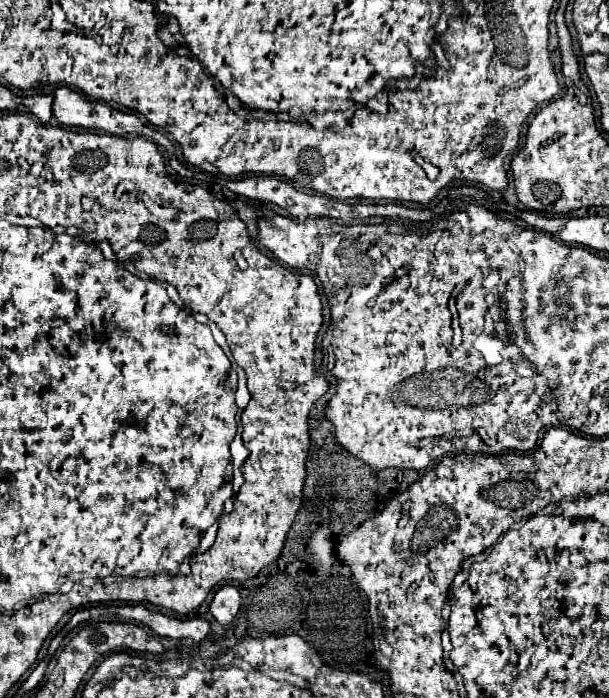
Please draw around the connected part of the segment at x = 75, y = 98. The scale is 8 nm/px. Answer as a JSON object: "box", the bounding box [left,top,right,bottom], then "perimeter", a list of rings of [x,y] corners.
{"box":[53,87,153,137],"perimeter":[[[59,87],[55,91],[53,117],[67,127],[85,127],[85,130],[99,129],[100,131],[107,131],[111,135],[119,135],[119,137],[125,137],[125,135],[145,135],[145,137],[149,137],[149,135],[153,135],[153,129],[149,125],[145,125],[137,115],[117,111],[107,103],[89,101],[81,93],[77,93],[69,87]]]}

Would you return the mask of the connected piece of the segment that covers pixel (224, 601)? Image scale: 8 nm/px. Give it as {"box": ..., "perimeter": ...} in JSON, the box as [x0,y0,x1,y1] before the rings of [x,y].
{"box":[209,585,241,625],"perimeter":[[[223,585],[223,587],[215,593],[209,611],[211,611],[211,615],[213,615],[221,625],[225,625],[225,623],[231,623],[231,621],[233,621],[233,617],[235,617],[237,611],[239,611],[239,605],[241,605],[239,591],[237,591],[233,585]]]}

